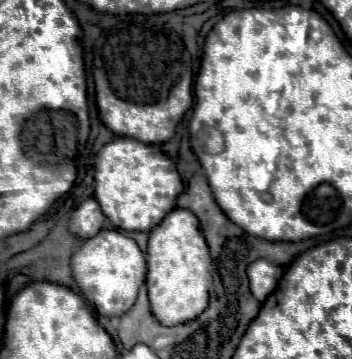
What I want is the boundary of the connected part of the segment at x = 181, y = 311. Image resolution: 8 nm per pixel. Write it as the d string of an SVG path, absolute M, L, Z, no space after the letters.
M173 209L151 229L147 249L147 289L151 311L163 325L179 325L195 319L209 303L211 255L199 229L199 219L189 209Z

